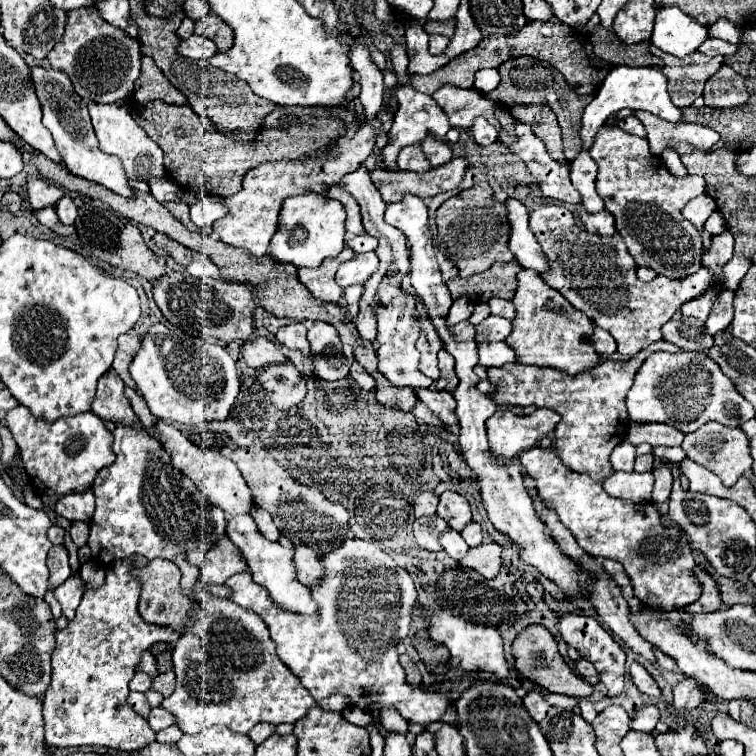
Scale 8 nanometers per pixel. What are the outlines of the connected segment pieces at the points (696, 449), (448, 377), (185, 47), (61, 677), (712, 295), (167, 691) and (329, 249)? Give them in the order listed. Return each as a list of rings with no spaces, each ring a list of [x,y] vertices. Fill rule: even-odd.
[[[716,422],[704,424],[700,430],[686,434],[682,440],[682,450],[686,456],[710,472],[714,472],[724,486],[732,486],[744,472],[752,468],[752,456],[750,456],[750,446],[748,446],[748,436],[740,428],[726,428]]]
[[[444,348],[438,352],[438,360],[440,360],[440,378],[436,380],[436,388],[452,392],[458,386],[458,378],[454,372],[454,360]]]
[[[190,36],[186,40],[180,42],[178,46],[178,52],[186,58],[192,58],[192,60],[202,60],[202,58],[212,58],[216,54],[216,44],[204,36]]]
[[[135,555],[108,566],[104,584],[96,590],[86,590],[76,610],[76,616],[68,620],[68,626],[64,630],[56,632],[56,648],[52,652],[52,682],[44,694],[44,724],[48,746],[104,746],[132,752],[154,740],[154,730],[150,728],[148,720],[140,718],[126,702],[130,694],[128,682],[136,674],[134,668],[140,664],[146,648],[156,642],[176,642],[180,636],[174,634],[170,628],[146,624],[138,614],[141,584],[134,576],[134,570],[144,568],[148,562],[144,557]]]
[[[710,290],[710,292],[702,294],[700,298],[696,298],[696,300],[692,300],[692,302],[686,302],[686,304],[682,306],[682,314],[706,322],[708,314],[710,314],[710,308],[712,308],[712,304],[716,302],[716,296],[718,296],[718,290]]]
[[[168,670],[164,674],[158,674],[154,680],[152,680],[152,688],[162,692],[162,696],[170,696],[174,692],[174,672]]]
[[[304,194],[288,198],[280,210],[278,232],[272,236],[268,246],[268,256],[280,264],[300,266],[320,266],[324,258],[336,256],[344,248],[344,208],[336,200],[324,198],[324,194]]]

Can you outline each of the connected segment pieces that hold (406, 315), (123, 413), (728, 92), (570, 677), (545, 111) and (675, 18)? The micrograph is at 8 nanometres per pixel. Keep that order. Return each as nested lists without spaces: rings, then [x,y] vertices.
[[[388,278],[380,284],[378,296],[382,300],[382,306],[376,308],[378,316],[378,342],[380,350],[378,354],[378,370],[394,384],[394,386],[408,386],[408,388],[430,388],[434,384],[432,378],[426,378],[418,370],[418,350],[416,350],[416,340],[420,336],[420,322],[412,316],[416,310],[416,300],[406,294],[402,288],[394,288]]]
[[[112,368],[98,382],[96,398],[92,402],[92,412],[108,422],[122,420],[128,426],[136,426],[136,428],[140,426],[126,394],[124,394],[124,382]]]
[[[726,64],[708,80],[702,96],[710,108],[736,108],[750,98],[744,78]]]
[[[540,624],[528,626],[516,636],[516,640],[512,644],[512,656],[514,656],[514,668],[520,672],[520,676],[528,678],[530,682],[542,686],[548,692],[576,696],[576,698],[590,696],[594,692],[594,688],[586,680],[582,680],[578,674],[574,674],[570,670],[570,666],[564,662],[564,658],[558,652],[556,638],[550,634],[548,628],[544,628]]]
[[[530,104],[530,106],[512,106],[510,114],[532,126],[532,130],[538,134],[538,138],[546,144],[546,150],[556,158],[558,162],[566,162],[564,152],[562,152],[562,136],[560,136],[560,126],[556,120],[556,114],[552,112],[550,106],[542,104]]]
[[[678,6],[658,10],[652,32],[652,44],[660,50],[684,58],[696,52],[700,42],[704,42],[706,38],[708,28],[694,22],[694,18],[684,14]]]

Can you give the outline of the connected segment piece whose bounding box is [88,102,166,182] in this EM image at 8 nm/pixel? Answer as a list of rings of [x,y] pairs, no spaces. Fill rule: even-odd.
[[[90,102],[88,110],[90,110],[90,116],[92,116],[96,136],[100,140],[100,148],[106,154],[118,156],[124,162],[124,168],[126,168],[126,172],[132,180],[146,180],[148,182],[154,176],[166,174],[164,154],[162,154],[160,146],[144,134],[144,130],[136,124],[136,120],[132,118],[126,104],[96,104],[96,102]]]

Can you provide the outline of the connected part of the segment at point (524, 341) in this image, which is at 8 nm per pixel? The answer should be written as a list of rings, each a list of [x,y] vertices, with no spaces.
[[[520,270],[518,290],[512,302],[518,316],[512,322],[514,330],[506,338],[506,344],[516,350],[520,364],[558,368],[566,374],[578,374],[602,360],[592,346],[592,322],[588,316],[562,298],[558,290],[550,288],[534,270]]]

